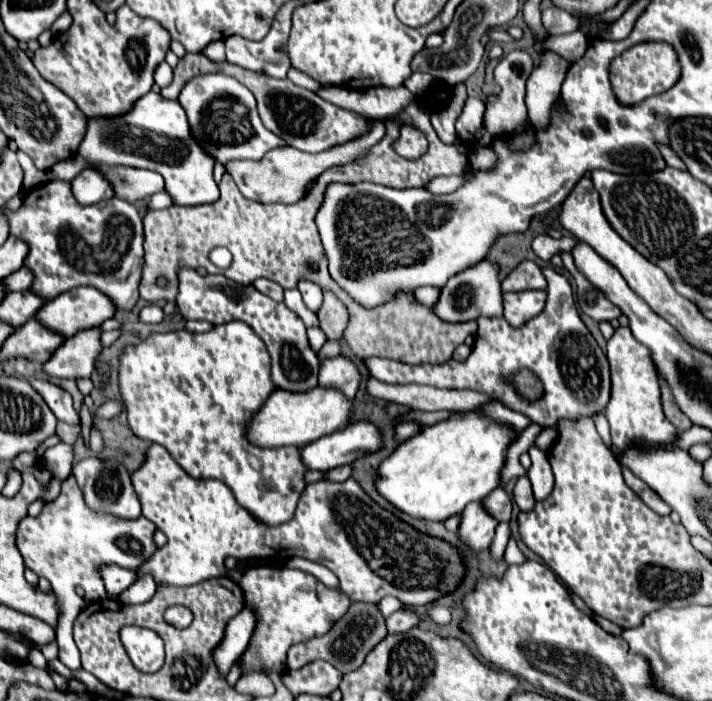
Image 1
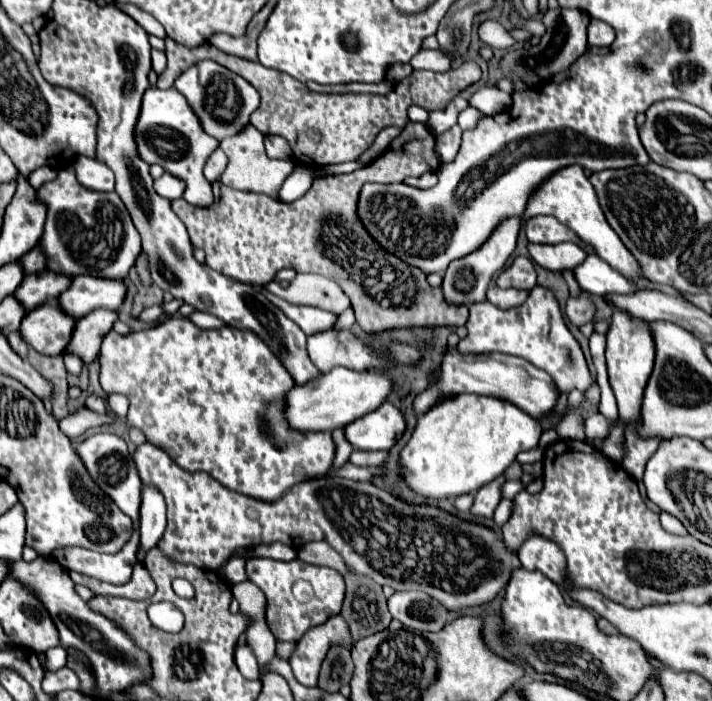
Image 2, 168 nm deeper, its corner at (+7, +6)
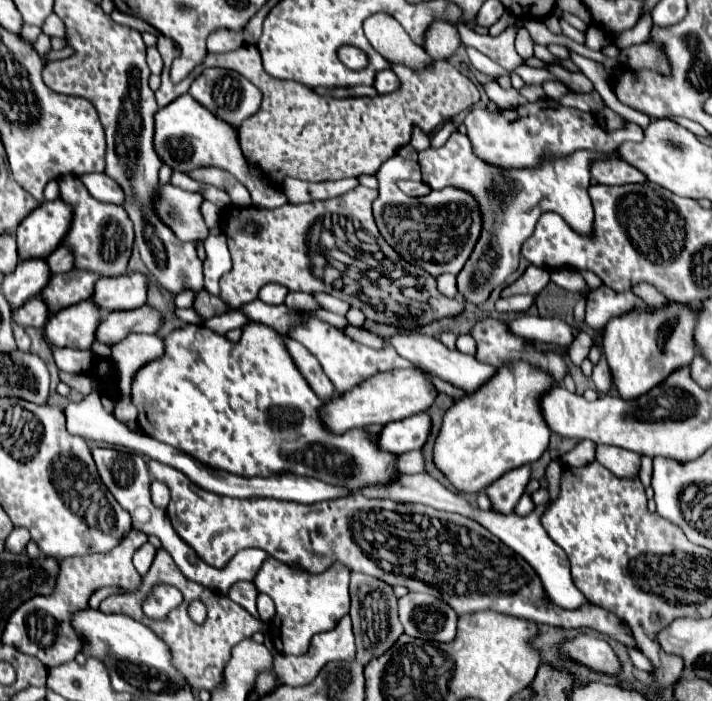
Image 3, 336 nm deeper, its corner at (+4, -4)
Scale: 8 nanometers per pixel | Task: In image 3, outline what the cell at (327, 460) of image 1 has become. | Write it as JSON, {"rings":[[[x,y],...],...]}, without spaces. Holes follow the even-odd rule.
{"rings":[[[418,413],[400,421],[386,423],[378,433],[378,447],[384,453],[402,455],[414,449],[420,449],[430,433],[430,417]]]}

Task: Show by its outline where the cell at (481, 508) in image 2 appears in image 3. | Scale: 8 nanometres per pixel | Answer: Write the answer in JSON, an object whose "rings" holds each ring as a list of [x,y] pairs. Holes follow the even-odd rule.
{"rings":[[[518,467],[518,471],[510,471],[510,475],[502,475],[498,483],[486,487],[486,495],[490,497],[492,511],[508,515],[514,511],[518,499],[524,493],[524,487],[530,479],[530,467]]]}

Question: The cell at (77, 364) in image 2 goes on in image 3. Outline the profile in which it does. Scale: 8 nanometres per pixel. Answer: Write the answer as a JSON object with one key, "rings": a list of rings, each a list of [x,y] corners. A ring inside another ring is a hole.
{"rings":[[[54,349],[54,359],[60,371],[64,373],[78,373],[78,371],[90,371],[94,363],[94,355],[90,349],[76,351],[76,349]]]}

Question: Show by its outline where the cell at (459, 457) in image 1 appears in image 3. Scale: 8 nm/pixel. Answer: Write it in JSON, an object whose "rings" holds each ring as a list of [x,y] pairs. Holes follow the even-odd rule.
{"rings":[[[508,361],[474,395],[454,399],[454,405],[442,417],[442,427],[436,437],[432,455],[434,465],[442,471],[442,475],[452,483],[454,489],[462,493],[482,493],[490,483],[500,479],[504,473],[536,461],[546,451],[550,429],[540,413],[538,399],[552,385],[554,381],[550,381],[550,375],[546,375],[544,371],[534,369],[522,361]]]}

